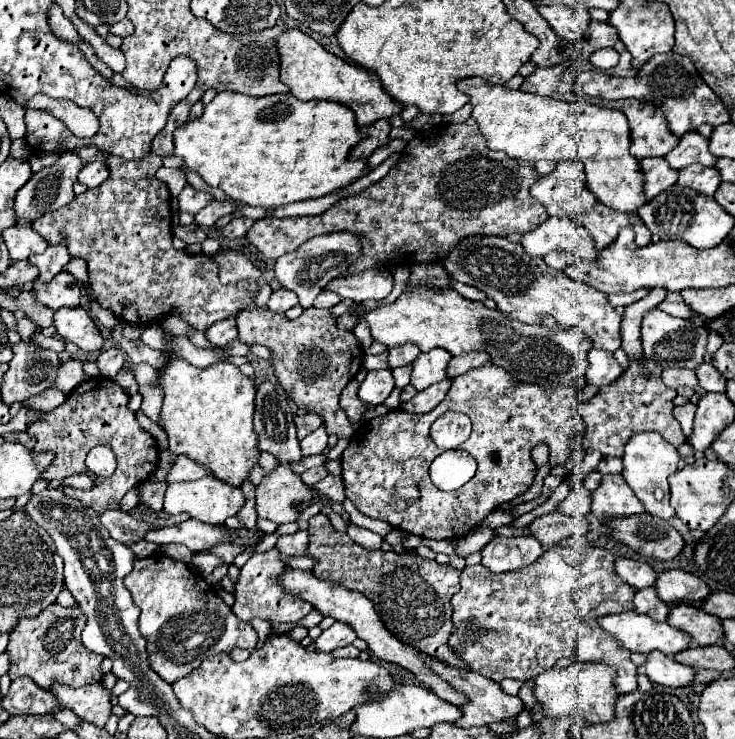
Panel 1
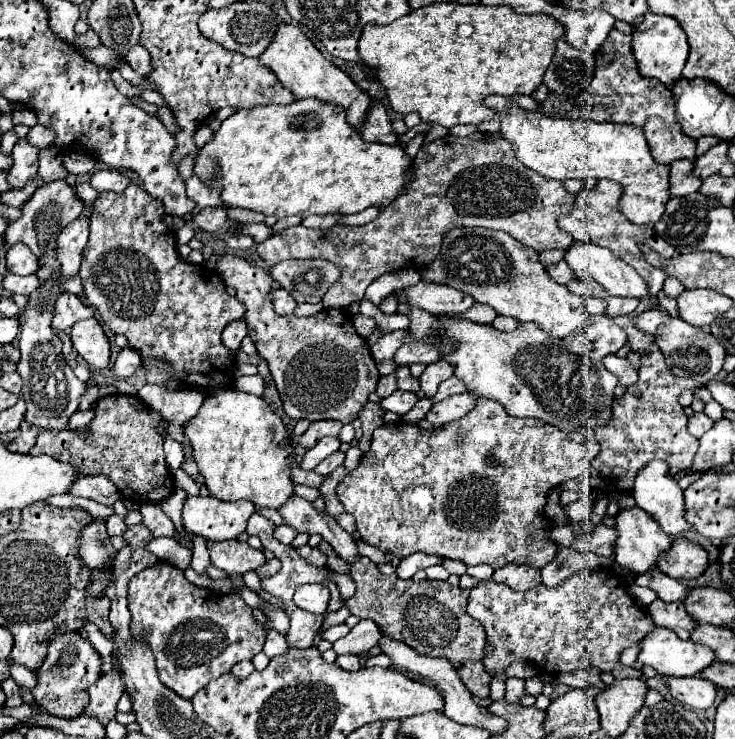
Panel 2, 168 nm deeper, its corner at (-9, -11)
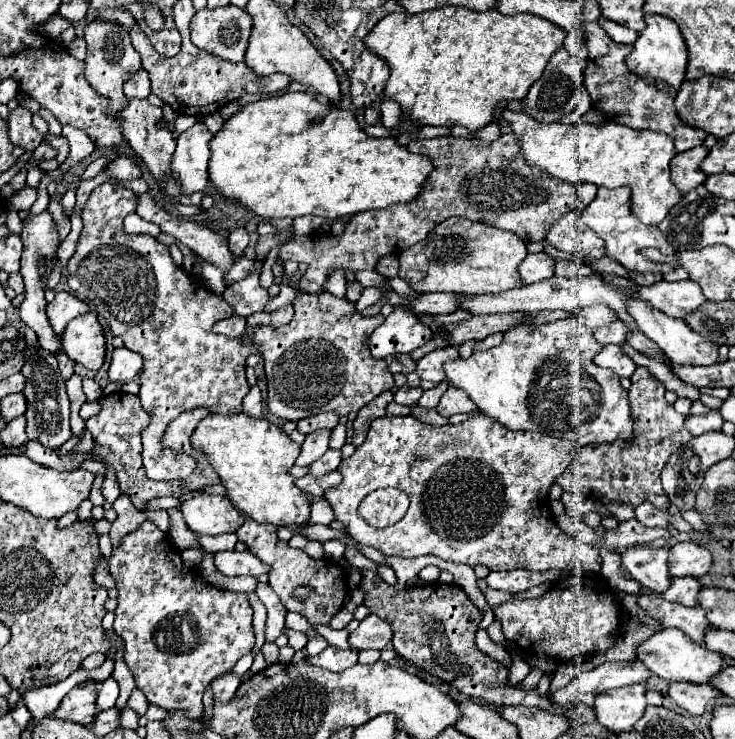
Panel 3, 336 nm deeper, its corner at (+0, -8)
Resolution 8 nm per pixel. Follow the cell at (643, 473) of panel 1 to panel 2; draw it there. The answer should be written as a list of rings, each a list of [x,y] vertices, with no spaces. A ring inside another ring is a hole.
[[[653,459],[649,461],[635,477],[635,487],[633,487],[633,499],[637,501],[637,505],[641,509],[645,509],[659,525],[661,529],[671,535],[671,537],[679,537],[683,533],[687,533],[691,529],[691,525],[683,519],[685,515],[685,505],[683,505],[683,489],[679,487],[677,479],[669,473],[669,465],[661,459]]]

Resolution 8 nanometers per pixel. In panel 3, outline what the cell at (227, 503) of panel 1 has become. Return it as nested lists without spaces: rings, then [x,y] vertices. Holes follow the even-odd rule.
[[[194,496],[182,502],[180,508],[188,528],[200,534],[216,536],[224,532],[236,532],[244,522],[242,514],[232,506],[232,502],[226,496]]]

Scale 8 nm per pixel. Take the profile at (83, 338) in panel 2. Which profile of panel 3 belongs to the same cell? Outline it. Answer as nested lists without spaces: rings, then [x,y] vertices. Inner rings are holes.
[[[88,312],[74,318],[62,334],[62,346],[70,360],[82,364],[88,370],[100,370],[104,364],[106,340],[98,316]]]

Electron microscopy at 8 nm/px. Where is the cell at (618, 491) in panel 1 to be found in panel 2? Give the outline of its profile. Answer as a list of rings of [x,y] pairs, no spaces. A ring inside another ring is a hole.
[[[641,507],[619,509],[619,513],[615,515],[615,531],[617,531],[617,541],[613,547],[615,559],[619,565],[631,569],[635,575],[647,573],[651,567],[655,567],[657,557],[671,545],[671,537],[667,537],[659,529],[659,523],[655,523],[655,519],[651,519],[651,515],[647,515],[647,511],[643,511]]]

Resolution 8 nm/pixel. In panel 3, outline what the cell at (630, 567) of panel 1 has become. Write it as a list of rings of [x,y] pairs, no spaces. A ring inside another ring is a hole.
[[[674,578],[672,586],[662,594],[664,600],[678,602],[684,606],[698,606],[698,592],[702,584],[696,578]]]

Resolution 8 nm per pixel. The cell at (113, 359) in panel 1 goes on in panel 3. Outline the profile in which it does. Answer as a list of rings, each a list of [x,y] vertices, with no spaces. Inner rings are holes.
[[[116,348],[112,354],[112,364],[108,376],[112,382],[130,382],[142,370],[142,356],[130,352],[128,348]]]

